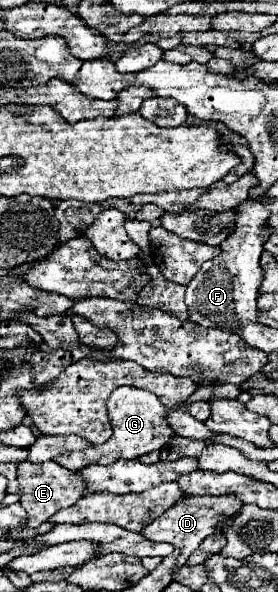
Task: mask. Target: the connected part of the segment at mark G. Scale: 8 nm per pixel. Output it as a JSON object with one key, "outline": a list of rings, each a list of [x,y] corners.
{"outline":[[[118,387],[112,391],[108,399],[108,417],[114,431],[112,437],[104,445],[92,445],[82,451],[68,451],[64,455],[58,455],[56,463],[70,471],[80,471],[82,467],[88,467],[94,463],[108,465],[122,457],[132,459],[132,457],[140,457],[150,451],[162,449],[168,443],[168,439],[174,437],[174,431],[168,427],[168,421],[164,419],[164,415],[166,415],[166,407],[160,403],[160,399],[154,393],[136,389],[136,387]]]}

